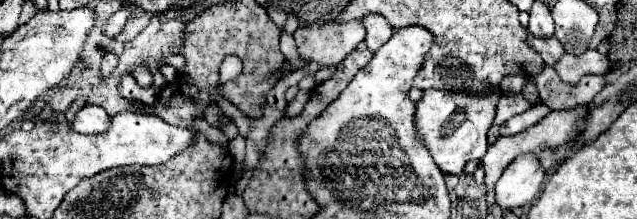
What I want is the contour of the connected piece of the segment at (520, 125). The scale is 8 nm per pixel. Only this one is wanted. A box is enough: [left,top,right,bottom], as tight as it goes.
[501,105,551,135]

